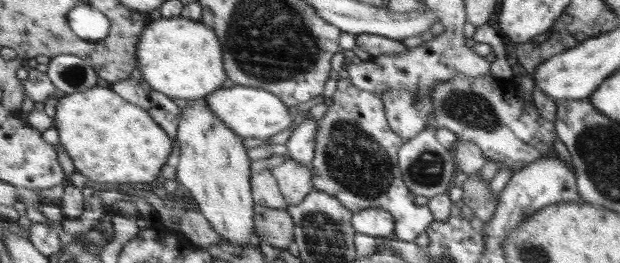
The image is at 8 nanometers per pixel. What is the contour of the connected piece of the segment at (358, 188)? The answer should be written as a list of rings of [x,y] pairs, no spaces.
[[[350,79],[335,82],[333,102],[315,133],[312,183],[315,190],[335,197],[345,208],[359,212],[370,208],[388,210],[396,217],[396,239],[411,241],[427,231],[433,221],[432,210],[415,203],[415,194],[402,182],[399,151],[405,139],[387,125],[379,97],[357,89]]]

